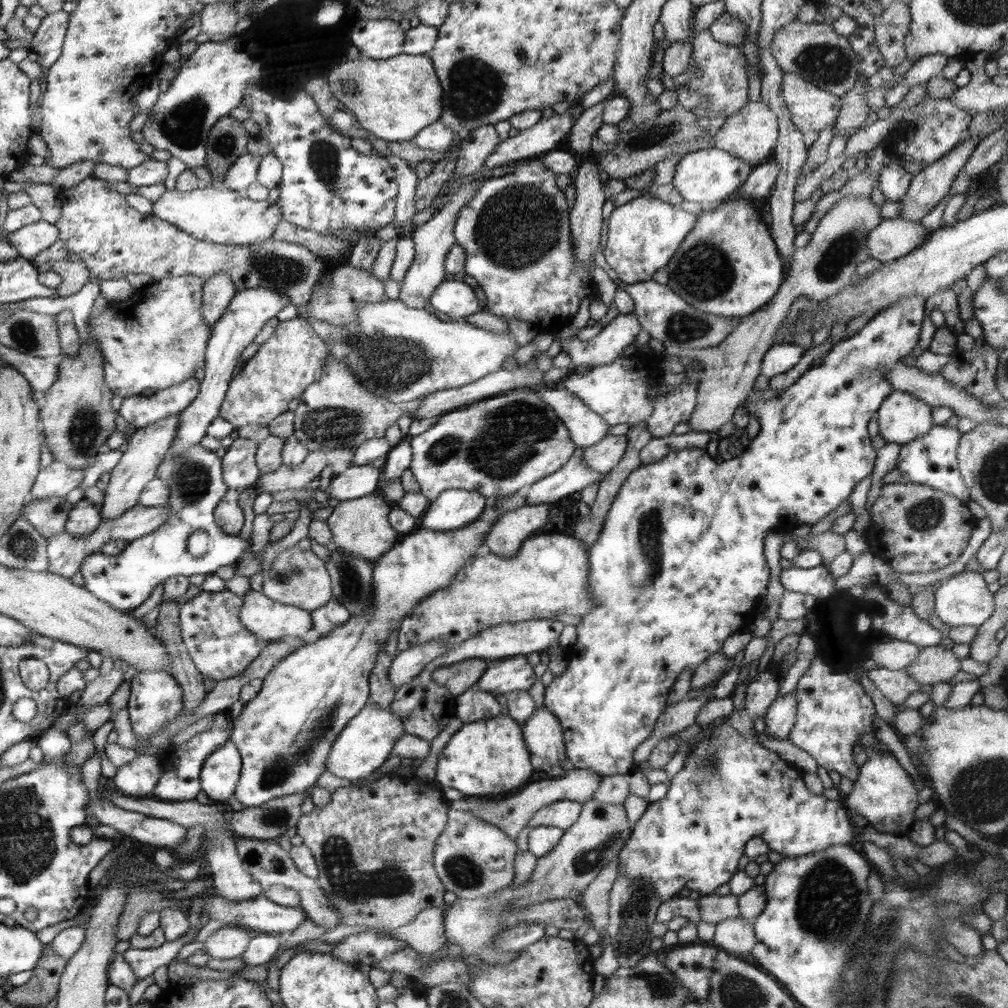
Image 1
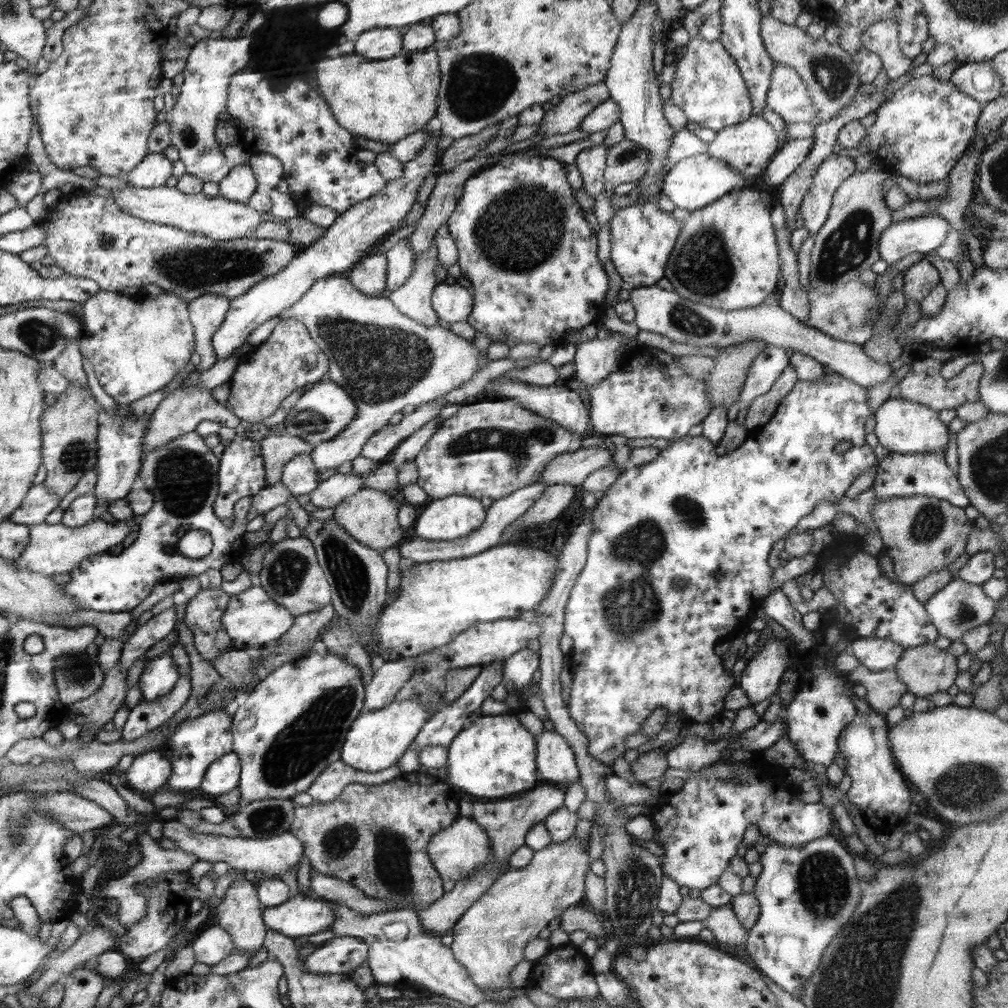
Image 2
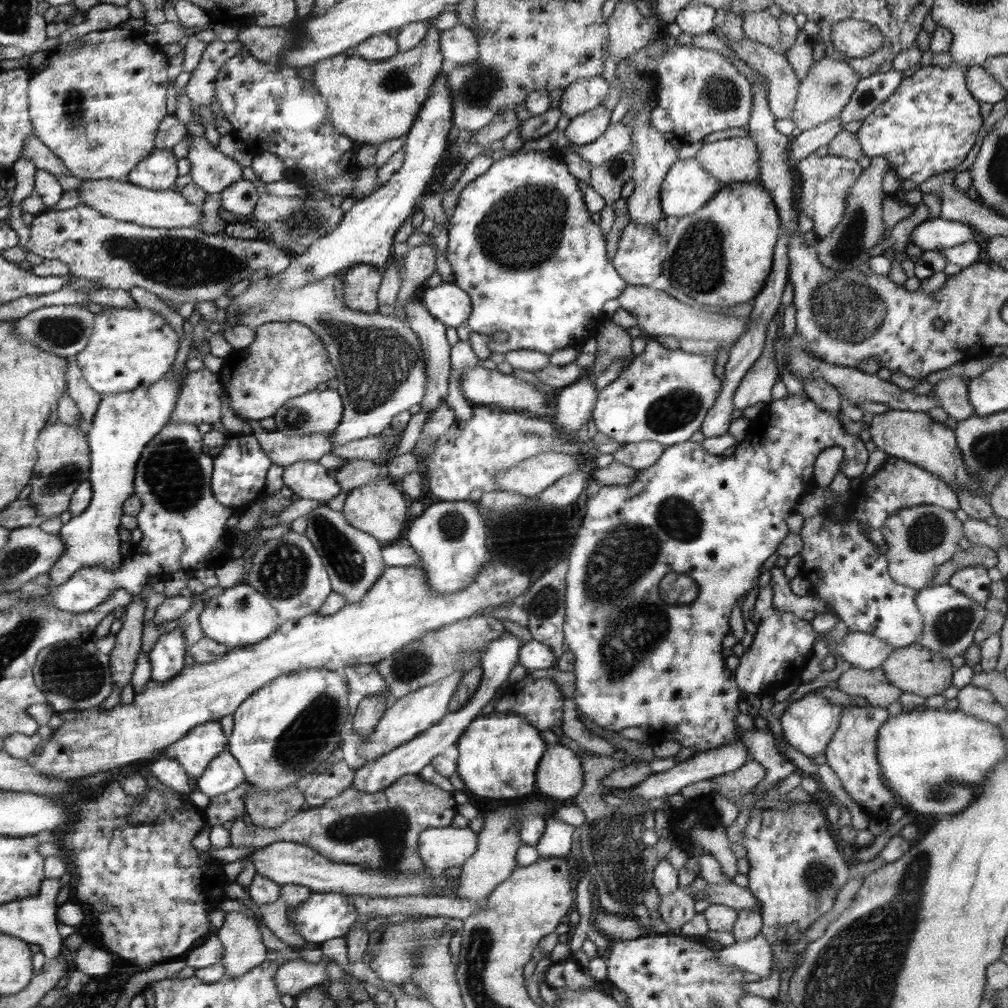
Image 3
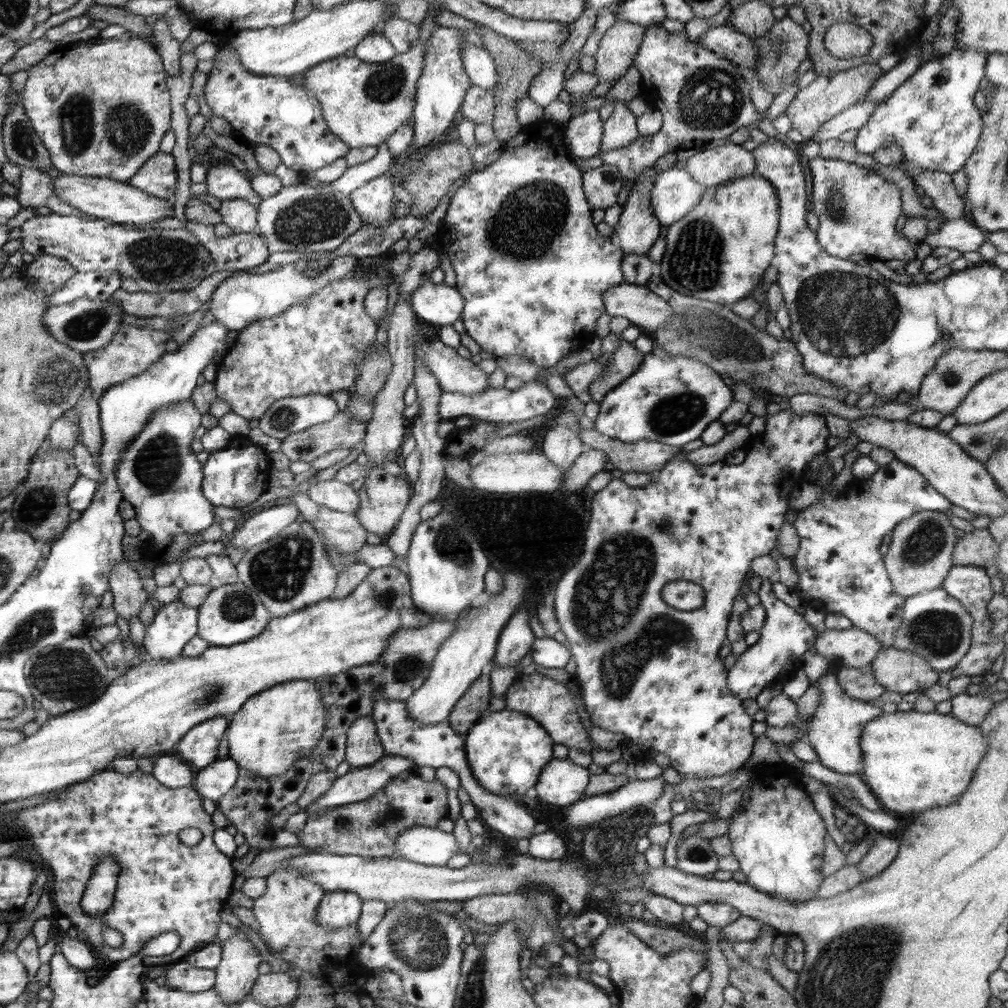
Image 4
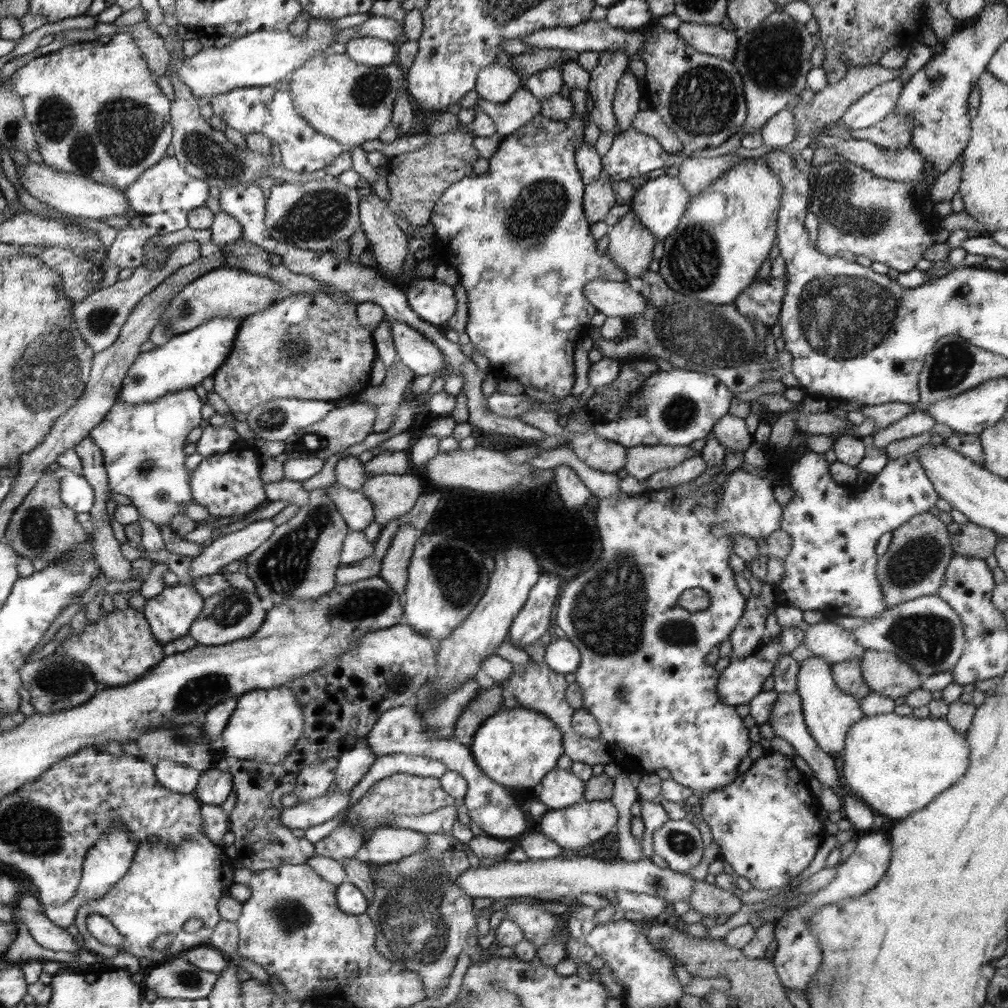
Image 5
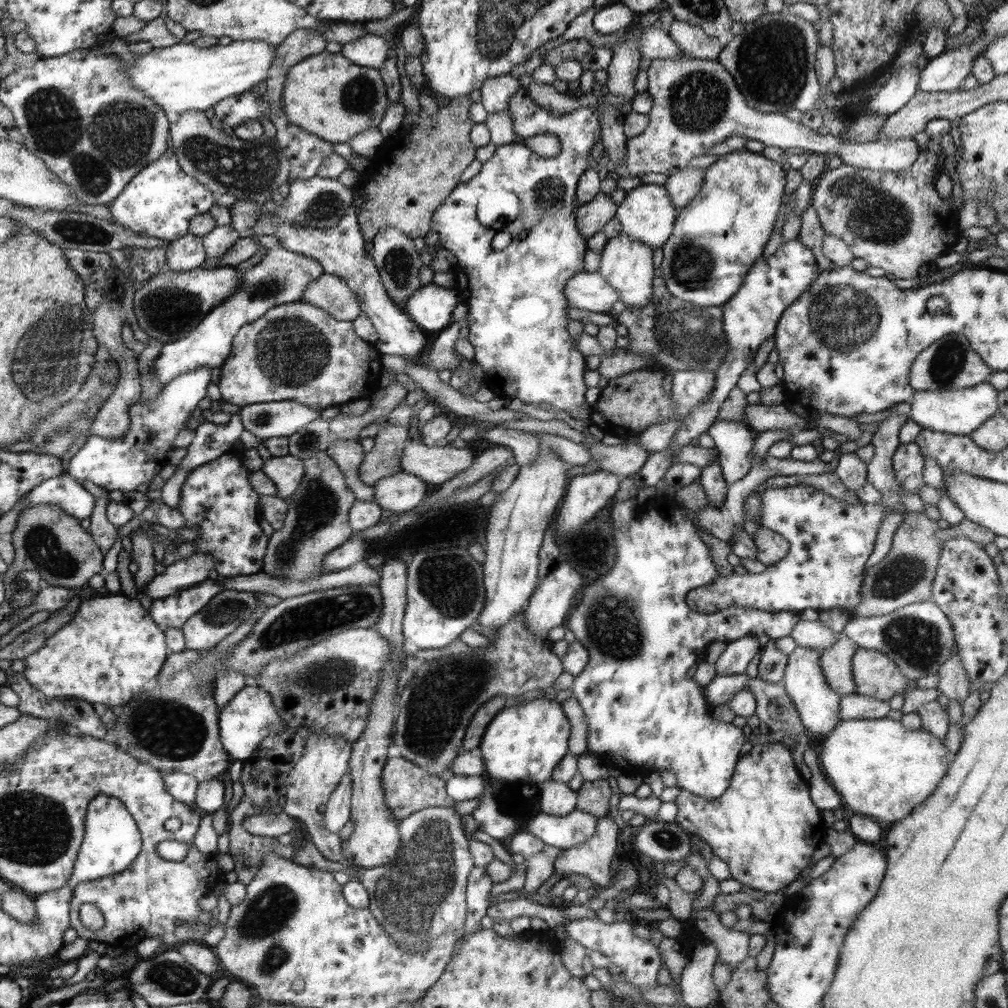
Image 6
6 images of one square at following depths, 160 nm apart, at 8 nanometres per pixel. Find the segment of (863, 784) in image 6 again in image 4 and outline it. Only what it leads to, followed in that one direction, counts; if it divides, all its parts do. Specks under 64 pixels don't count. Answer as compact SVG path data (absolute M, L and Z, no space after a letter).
M897 710L892 714L883 713L880 718L867 722L863 726L860 746L863 752L863 772L860 777L882 810L904 815L922 813L936 806L948 806L951 802L956 802L969 787L974 771L986 754L988 741L980 727L966 724L950 713Z

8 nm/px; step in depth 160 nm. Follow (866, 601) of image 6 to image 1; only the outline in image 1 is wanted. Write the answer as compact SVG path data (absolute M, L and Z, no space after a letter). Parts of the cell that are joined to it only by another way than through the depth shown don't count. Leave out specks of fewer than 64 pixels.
M894 483L886 484L880 490L878 498L869 509L870 525L878 531L878 540L882 540L886 560L899 573L932 572L946 565L956 564L957 558L964 552L974 524L979 521L968 509L968 504L950 493L940 492L926 484Z

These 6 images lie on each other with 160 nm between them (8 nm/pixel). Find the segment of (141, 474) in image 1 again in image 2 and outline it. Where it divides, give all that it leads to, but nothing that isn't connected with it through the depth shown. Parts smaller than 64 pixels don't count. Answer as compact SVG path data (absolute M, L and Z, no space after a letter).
M182 384L172 393L167 393L166 398L162 400L154 414L150 416L148 432L144 436L142 460L147 454L151 453L153 448L164 446L183 434L194 432L198 424L204 422L204 420L218 422L221 426L228 426L228 428L236 428L241 423L240 419L230 409L226 409L224 404L214 400L211 391L208 389L198 389L198 387L188 389L188 387L184 387L184 384Z

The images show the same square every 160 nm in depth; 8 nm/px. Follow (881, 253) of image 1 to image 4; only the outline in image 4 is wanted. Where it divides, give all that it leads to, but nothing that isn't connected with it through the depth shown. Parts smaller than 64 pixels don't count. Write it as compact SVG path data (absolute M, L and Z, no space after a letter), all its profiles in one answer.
M962 217L943 220L942 225L934 233L928 233L922 242L932 249L943 246L962 254L976 252L986 242L986 236L968 217Z

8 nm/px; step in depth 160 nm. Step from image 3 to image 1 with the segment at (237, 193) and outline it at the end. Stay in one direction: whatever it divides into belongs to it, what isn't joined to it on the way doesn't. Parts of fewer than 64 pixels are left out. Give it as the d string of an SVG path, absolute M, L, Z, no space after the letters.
M248 152L238 157L223 178L226 188L246 195L247 188L257 181L258 167L262 157Z

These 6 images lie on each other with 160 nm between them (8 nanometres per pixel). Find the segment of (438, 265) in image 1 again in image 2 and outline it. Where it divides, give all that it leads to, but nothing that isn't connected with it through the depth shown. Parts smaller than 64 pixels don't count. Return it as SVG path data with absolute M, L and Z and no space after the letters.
M434 240L427 251L415 256L412 274L389 296L406 316L423 325L435 325L440 319L431 303L433 290L438 284L438 261L438 249Z

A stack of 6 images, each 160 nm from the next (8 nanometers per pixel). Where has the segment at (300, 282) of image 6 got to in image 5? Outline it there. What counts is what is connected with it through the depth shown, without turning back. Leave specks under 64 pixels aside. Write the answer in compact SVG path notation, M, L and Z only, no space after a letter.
M213 318L188 333L175 335L168 343L158 344L150 352L142 352L124 378L119 402L138 405L157 402L170 393L192 389L205 378L213 377L233 351L238 329L244 318Z

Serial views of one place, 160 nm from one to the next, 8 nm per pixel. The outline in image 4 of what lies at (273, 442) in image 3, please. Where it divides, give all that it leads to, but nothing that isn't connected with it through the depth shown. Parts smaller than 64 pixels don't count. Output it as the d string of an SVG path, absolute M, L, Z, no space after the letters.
M342 411L333 421L289 434L282 439L280 451L291 461L312 462L332 450L362 444L366 427L366 423Z

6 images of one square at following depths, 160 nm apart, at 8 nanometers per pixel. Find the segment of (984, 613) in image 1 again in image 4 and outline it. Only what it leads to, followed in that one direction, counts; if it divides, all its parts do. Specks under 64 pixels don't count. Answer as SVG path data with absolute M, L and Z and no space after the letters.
M942 587L905 598L902 625L895 630L893 647L923 655L934 670L944 672L953 668L966 656L972 639L972 618L957 598L951 597Z

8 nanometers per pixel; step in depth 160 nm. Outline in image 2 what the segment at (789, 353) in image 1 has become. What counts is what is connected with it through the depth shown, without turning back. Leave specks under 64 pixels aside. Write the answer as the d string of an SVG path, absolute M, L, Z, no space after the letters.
M765 346L764 351L755 358L740 389L740 402L749 405L752 400L772 389L782 372L790 365L788 354L782 348Z

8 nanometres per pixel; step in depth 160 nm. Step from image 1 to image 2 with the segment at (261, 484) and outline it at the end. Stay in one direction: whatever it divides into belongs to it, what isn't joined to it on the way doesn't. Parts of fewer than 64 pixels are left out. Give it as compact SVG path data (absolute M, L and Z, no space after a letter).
M342 274L318 279L296 305L279 314L281 319L297 320L304 331L329 357L328 379L349 391L350 398L357 404L357 417L337 437L313 447L310 452L316 469L328 471L352 462L362 455L369 438L389 425L394 414L406 406L420 406L440 399L450 391L470 381L478 371L478 348L473 340L460 338L439 323L423 325L412 320L389 298L364 294L353 285L350 278Z

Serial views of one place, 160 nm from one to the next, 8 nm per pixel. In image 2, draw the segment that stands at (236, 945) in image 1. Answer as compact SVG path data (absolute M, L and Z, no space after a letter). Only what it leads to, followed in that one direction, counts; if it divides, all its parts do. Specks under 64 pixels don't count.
M214 925L207 929L199 929L190 940L196 962L214 965L226 959L236 949L229 931L220 925Z

